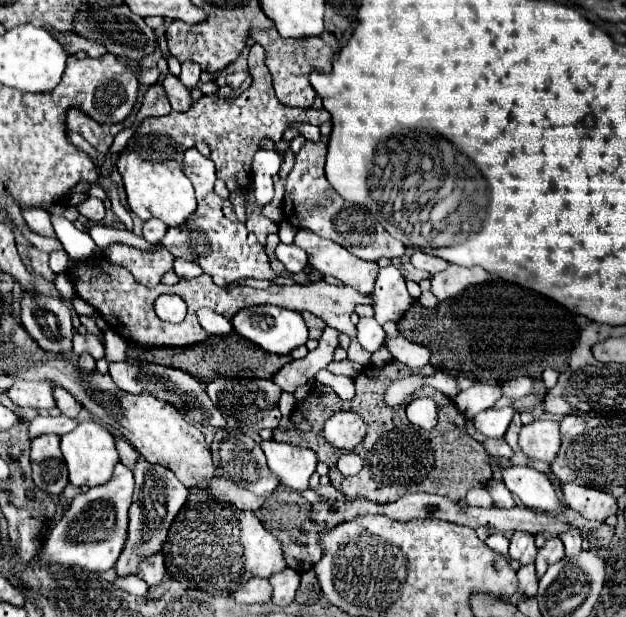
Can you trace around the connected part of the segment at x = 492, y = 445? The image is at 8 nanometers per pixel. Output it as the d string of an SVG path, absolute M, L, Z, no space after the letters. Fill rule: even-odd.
M487 438L485 442L483 442L483 446L485 446L485 450L491 454L491 456L497 456L497 458L511 458L513 456L513 450L511 450L511 446L503 440L503 438Z

